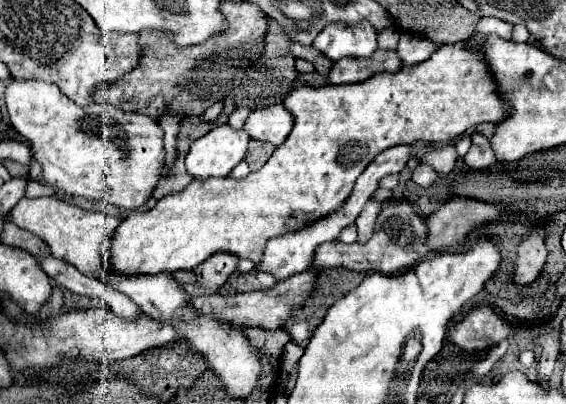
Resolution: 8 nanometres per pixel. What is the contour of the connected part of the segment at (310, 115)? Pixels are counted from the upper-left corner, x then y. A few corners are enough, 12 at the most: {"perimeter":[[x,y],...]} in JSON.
{"perimeter":[[463,41],[297,87],[259,171],[191,181],[109,241],[127,275],[259,263],[377,153],[509,111]]}

